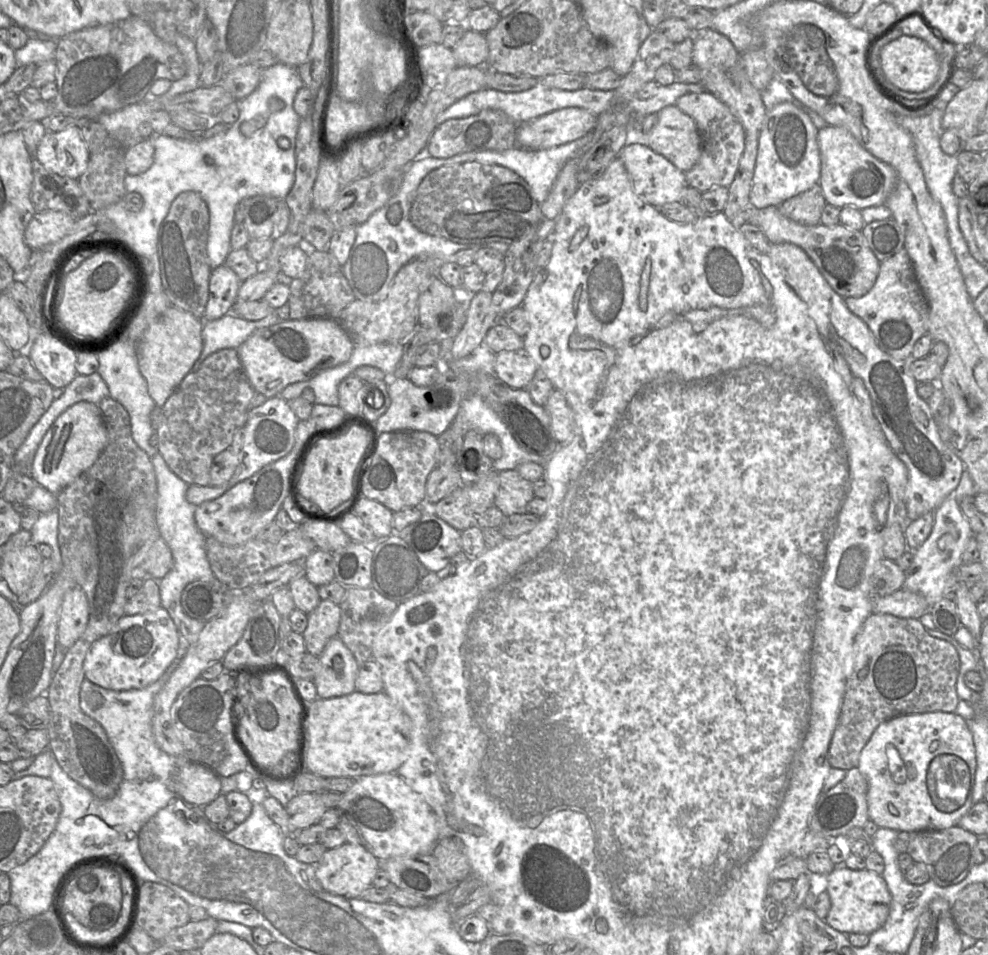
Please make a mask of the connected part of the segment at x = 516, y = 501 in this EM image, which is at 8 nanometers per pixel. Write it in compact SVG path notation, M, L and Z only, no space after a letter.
M516 469L500 471L499 480L495 506L505 516L528 513L526 507L534 498L533 483L523 478Z

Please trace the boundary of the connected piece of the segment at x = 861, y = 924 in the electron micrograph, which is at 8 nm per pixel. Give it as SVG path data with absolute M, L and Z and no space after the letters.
M845 865L837 866L827 875L827 888L831 900L825 918L834 929L845 933L871 934L882 927L890 913L892 896L884 878L868 869L853 870Z

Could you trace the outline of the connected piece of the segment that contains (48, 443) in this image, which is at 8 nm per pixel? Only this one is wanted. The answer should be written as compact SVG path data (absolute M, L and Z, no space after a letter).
M80 401L53 422L39 445L30 468L30 477L58 495L99 458L108 442L108 434L97 404Z

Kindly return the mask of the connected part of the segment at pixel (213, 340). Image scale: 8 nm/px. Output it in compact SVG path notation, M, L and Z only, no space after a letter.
M275 311L257 321L245 320L233 313L228 313L215 320L205 320L202 328L202 352L192 366L191 372L196 372L211 354L222 349L237 349L254 331L280 322Z

